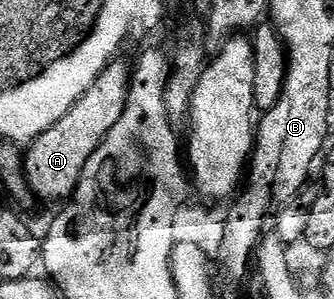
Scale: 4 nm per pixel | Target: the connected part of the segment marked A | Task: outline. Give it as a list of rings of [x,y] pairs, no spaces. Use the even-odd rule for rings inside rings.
[[[118,62],[109,63],[65,117],[29,144],[30,152],[27,150],[24,155],[24,179],[40,198],[69,200],[84,173],[84,165],[88,165],[104,137],[112,133],[112,125],[120,121],[130,96],[132,71]]]

